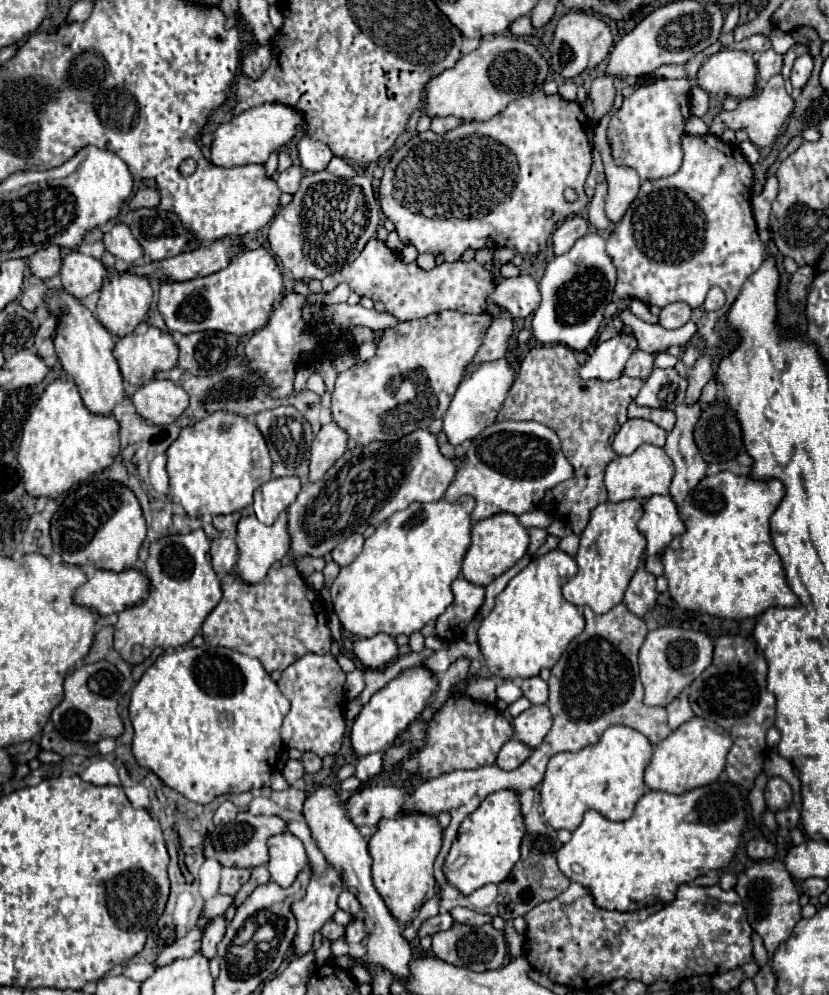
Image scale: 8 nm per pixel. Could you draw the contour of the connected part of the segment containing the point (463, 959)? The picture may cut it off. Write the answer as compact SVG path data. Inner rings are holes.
M455 922L449 930L445 932L437 932L433 936L433 946L431 946L433 954L449 964L457 964L457 966L465 966L465 968L473 968L475 972L485 972L485 970L493 970L499 968L505 962L507 956L507 942L503 938L501 930L495 930L491 924L483 924L483 926L469 926L469 924L459 924Z

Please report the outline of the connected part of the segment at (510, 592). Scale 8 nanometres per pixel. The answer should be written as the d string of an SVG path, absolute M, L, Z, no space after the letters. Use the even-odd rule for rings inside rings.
M555 548L531 560L497 596L495 608L479 628L479 648L487 668L493 668L493 676L537 676L541 668L553 668L569 642L583 632L583 614L561 594L561 586L571 580L577 570L575 558Z

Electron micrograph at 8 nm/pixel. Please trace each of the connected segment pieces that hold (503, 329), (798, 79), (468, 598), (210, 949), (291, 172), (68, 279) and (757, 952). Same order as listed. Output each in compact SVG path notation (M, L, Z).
M503 310L499 316L493 318L493 324L489 326L485 340L483 340L475 360L473 360L473 366L467 370L467 374L481 362L505 358L511 336L513 336L513 316L507 310Z
M801 54L795 64L793 64L793 70L791 70L791 84L795 90L801 90L809 76L811 76L811 70L813 70L813 58L809 54Z
M459 576L453 582L453 594L455 594L453 604L437 618L435 626L437 636L445 642L455 642L463 638L465 628L469 626L469 622L473 620L473 616L477 614L485 600L485 588L475 586L467 582L463 576Z
M219 916L219 918L215 918L215 922L207 928L207 932L203 934L203 938L201 938L201 948L199 948L199 954L203 954L205 958L213 958L213 956L217 956L217 944L219 944L219 940L221 940L221 936L225 934L225 918L223 916Z
M291 166L287 170L283 170L277 178L277 186L281 192L289 192L289 194L295 194L297 188L299 188L299 182L303 178L303 170L301 166Z
M71 250L63 258L61 282L63 288L73 294L77 300L85 300L89 294L97 292L105 278L105 266L93 256L85 256L77 250Z
M753 934L753 958L759 966L767 964L768 954L761 937L757 934Z

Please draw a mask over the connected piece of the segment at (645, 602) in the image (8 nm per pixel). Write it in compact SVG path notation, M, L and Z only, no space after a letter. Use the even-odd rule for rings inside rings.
M641 562L641 566L637 568L637 572L631 578L631 584L625 592L625 604L633 614L645 616L655 606L655 598L657 598L655 576L651 572L647 572L645 562Z

